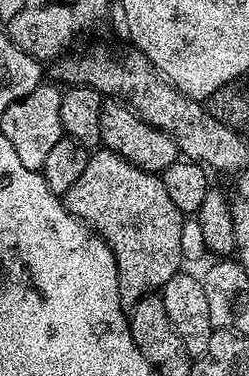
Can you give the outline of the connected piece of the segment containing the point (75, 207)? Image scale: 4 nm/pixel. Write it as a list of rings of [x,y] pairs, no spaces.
[[[101,147],[90,152],[87,159],[87,168],[83,175],[71,186],[71,191],[63,195],[65,208],[70,213],[94,229],[99,236],[111,247],[117,264],[117,278],[119,279],[119,295],[121,304],[131,307],[136,301],[148,293],[160,290],[182,268],[181,244],[179,235],[183,224],[183,215],[171,198],[167,196],[167,187],[163,187],[160,176],[148,173],[135,167],[118,153]]]

